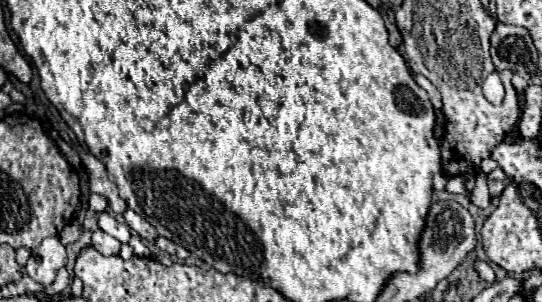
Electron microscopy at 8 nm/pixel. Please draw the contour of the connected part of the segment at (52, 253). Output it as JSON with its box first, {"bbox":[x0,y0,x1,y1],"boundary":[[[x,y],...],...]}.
{"bbox":[26,236,66,286],"boundary":[[[56,236],[46,238],[26,262],[26,272],[32,280],[40,282],[42,286],[50,286],[56,278],[58,268],[66,264],[66,248],[60,244]]]}

